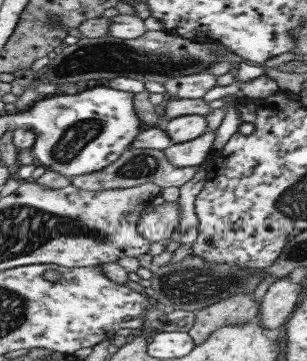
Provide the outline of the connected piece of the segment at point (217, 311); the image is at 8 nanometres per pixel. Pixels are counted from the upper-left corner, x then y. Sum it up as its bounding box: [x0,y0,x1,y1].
[186,292,258,345]

